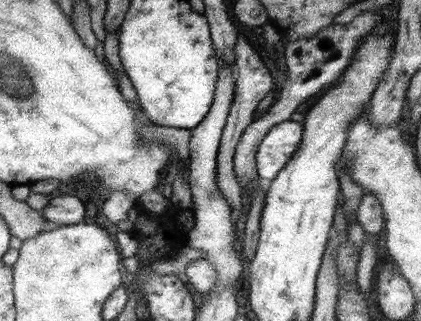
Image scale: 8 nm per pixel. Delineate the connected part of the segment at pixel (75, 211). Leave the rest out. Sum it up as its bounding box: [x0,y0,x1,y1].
[41,193,85,227]

